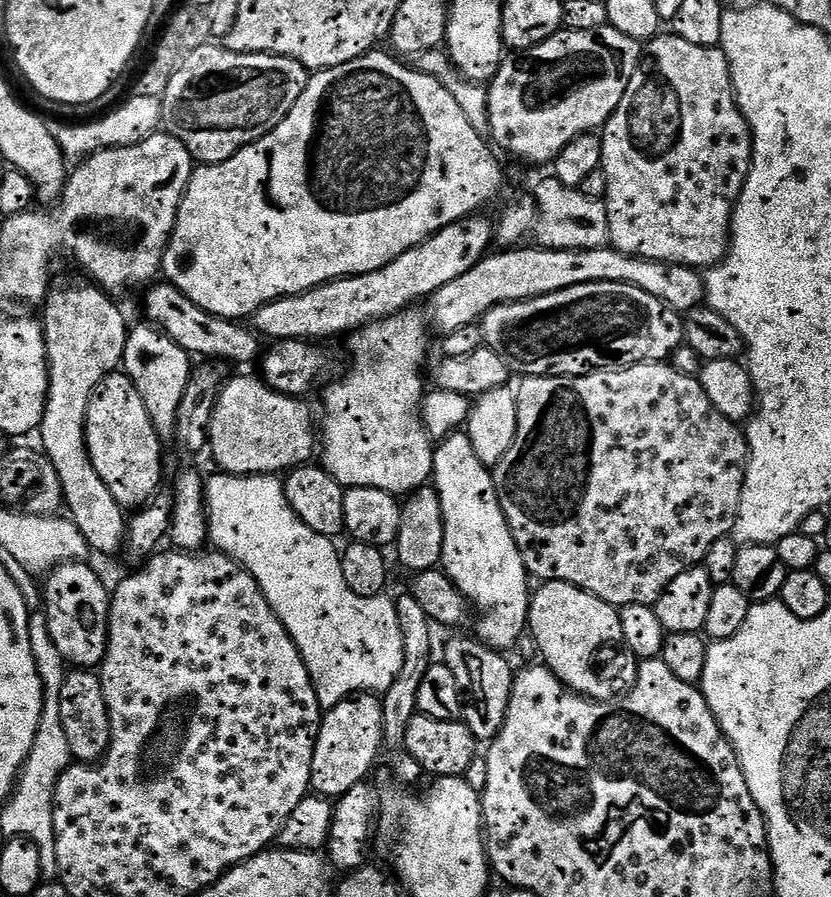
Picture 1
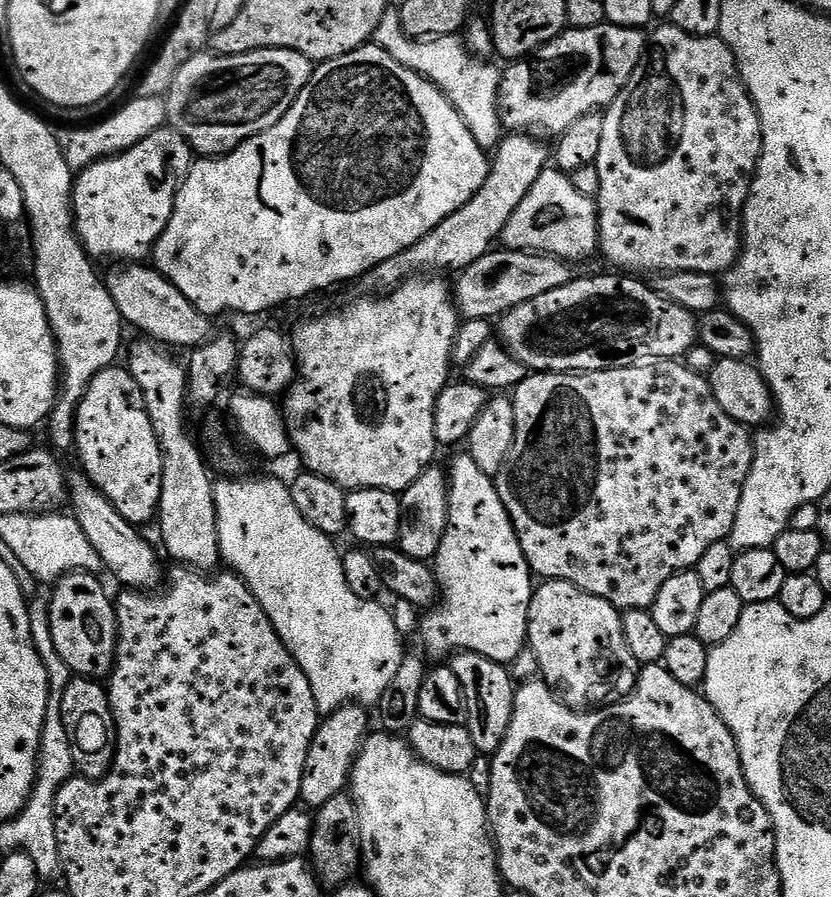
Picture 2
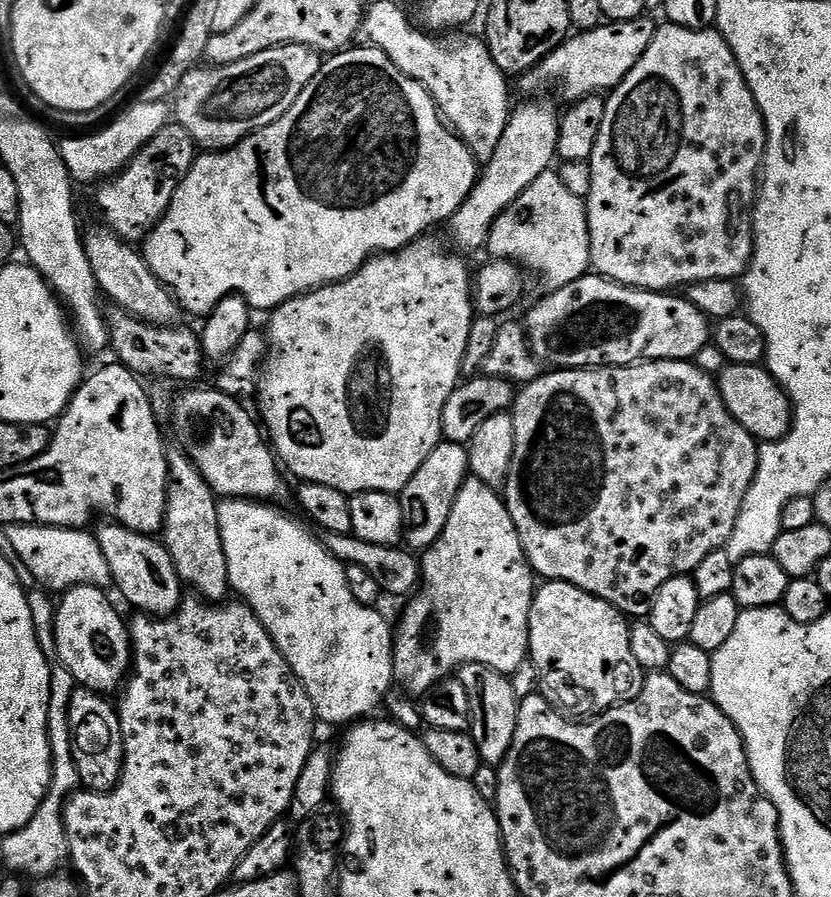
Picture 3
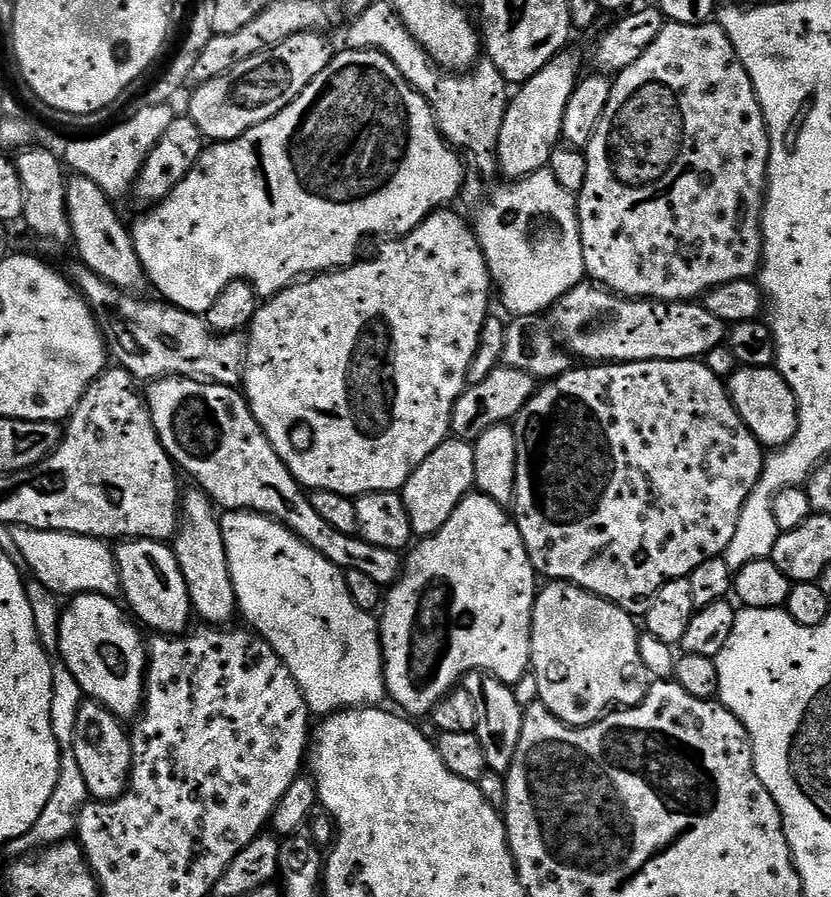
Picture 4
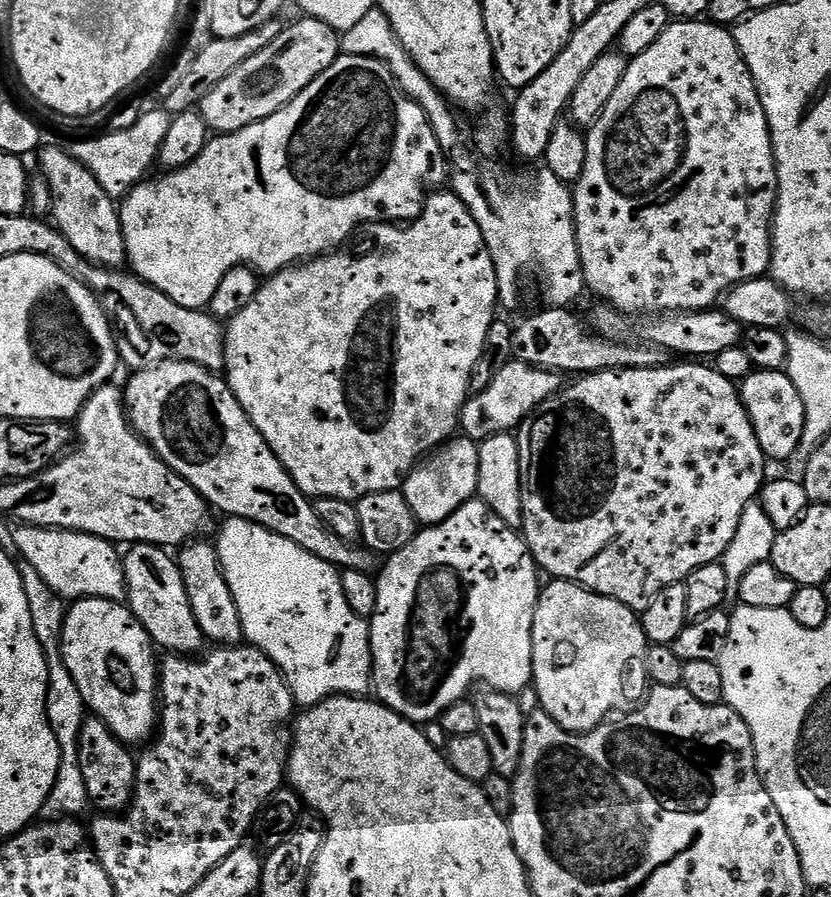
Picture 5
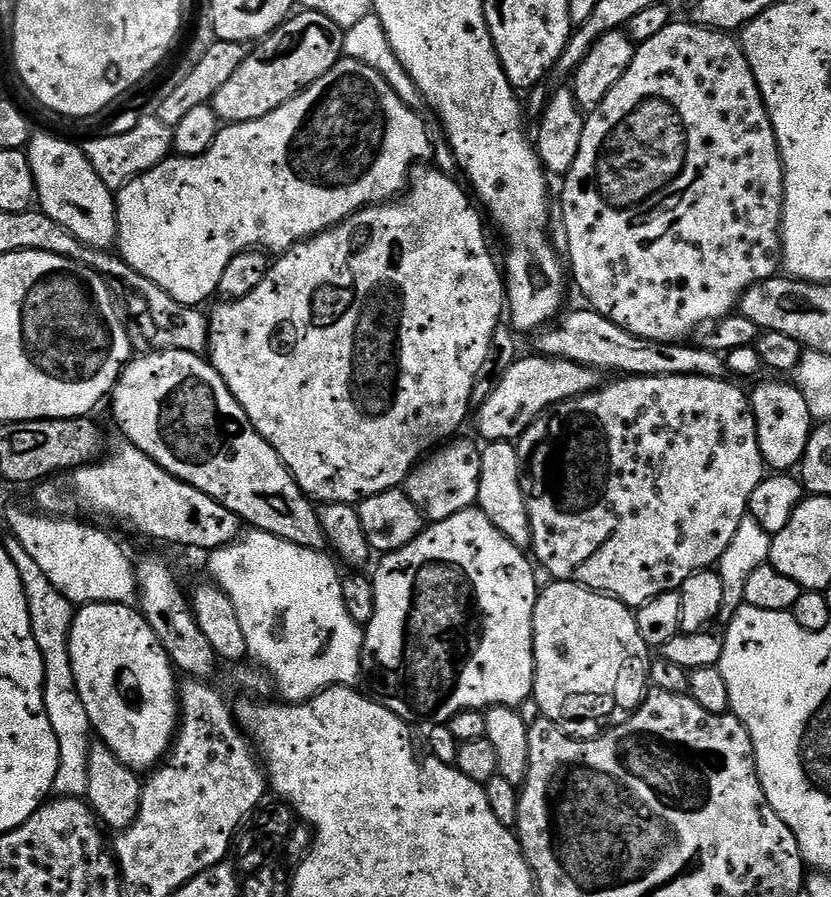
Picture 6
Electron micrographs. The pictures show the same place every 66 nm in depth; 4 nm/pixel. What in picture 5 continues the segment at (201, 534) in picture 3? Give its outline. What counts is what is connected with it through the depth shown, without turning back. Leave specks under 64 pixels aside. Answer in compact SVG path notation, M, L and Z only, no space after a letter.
M189 542L183 545L178 552L178 563L182 582L186 582L190 610L194 610L194 618L202 630L205 641L216 646L235 646L241 643L244 640L244 631L242 618L238 614L238 602L234 602L234 594L230 594L230 586L220 568L215 543Z

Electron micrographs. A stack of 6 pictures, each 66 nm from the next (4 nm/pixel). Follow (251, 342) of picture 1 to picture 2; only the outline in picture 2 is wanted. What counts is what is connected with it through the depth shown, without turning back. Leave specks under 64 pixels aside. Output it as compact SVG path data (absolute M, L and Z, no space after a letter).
M136 262L131 266L113 268L116 269L106 276L106 283L110 298L114 298L114 306L118 306L120 319L125 325L133 324L138 331L144 332L140 334L147 339L161 346L171 346L173 349L199 348L212 339L214 329L210 317L199 312L190 302L190 298L186 298L186 294L182 294L182 290L178 290L178 286L171 284L155 267Z

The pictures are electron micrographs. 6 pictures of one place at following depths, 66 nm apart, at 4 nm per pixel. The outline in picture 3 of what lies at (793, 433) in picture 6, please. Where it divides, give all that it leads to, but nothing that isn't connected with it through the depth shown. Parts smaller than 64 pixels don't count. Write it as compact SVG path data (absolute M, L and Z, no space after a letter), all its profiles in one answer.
M728 364L723 368L718 377L720 393L734 418L757 441L780 440L792 428L792 404L788 401L788 395L784 393L784 387L775 380L767 367L760 364Z

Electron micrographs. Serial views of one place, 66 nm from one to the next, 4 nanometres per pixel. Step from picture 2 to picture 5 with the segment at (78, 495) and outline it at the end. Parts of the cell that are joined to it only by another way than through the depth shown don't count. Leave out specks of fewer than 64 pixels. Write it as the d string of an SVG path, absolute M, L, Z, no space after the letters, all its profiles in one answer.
M134 544L123 553L122 559L126 604L138 622L142 622L148 639L157 649L165 648L163 651L168 654L192 656L199 653L206 641L194 618L194 610L190 610L186 582L182 582L180 566L173 553L159 548L157 544Z

